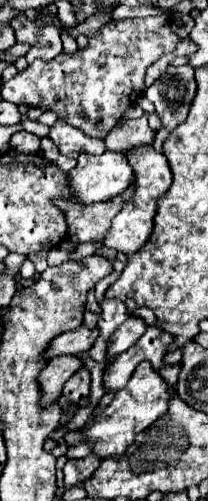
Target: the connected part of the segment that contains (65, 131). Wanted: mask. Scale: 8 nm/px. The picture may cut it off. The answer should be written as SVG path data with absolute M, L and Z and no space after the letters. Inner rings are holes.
M60 119L50 127L48 137L58 145L62 155L74 159L82 152L100 155L106 151L104 140L88 137L86 133L80 133L80 129L72 129L72 125Z

